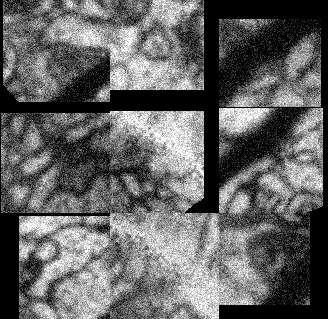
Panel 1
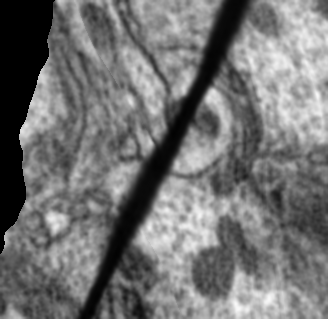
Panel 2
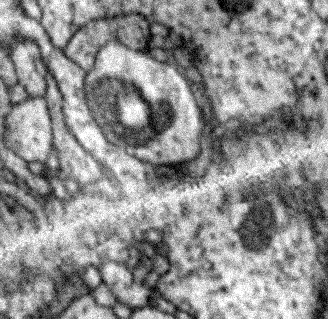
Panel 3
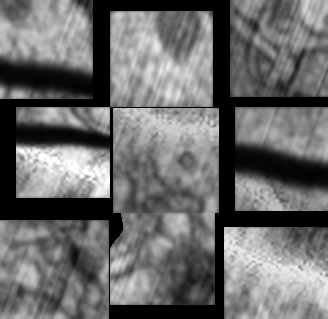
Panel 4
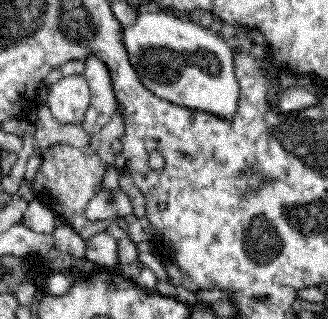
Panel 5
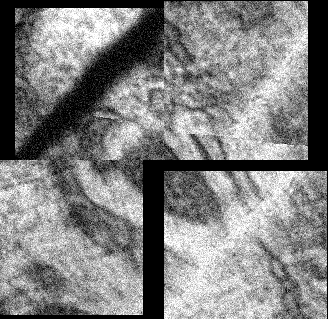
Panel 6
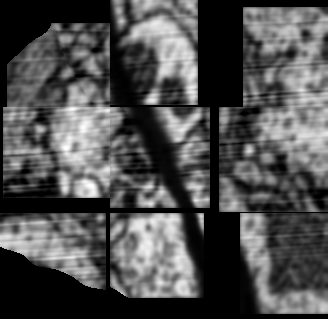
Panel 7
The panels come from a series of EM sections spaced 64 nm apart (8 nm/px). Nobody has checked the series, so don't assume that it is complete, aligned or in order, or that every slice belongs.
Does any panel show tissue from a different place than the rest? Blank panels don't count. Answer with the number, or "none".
1

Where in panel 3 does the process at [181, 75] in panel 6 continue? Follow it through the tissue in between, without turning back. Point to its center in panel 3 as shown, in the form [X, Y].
[54, 211]

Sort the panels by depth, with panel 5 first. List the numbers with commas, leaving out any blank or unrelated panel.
5, 4, 7, 2, 6, 3

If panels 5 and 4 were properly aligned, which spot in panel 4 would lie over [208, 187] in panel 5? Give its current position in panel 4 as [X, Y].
[242, 312]

